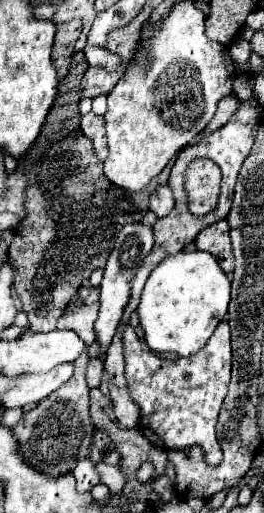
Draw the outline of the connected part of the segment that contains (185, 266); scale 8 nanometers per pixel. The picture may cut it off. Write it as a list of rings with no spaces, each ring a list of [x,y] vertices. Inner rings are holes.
[[[181,251],[165,257],[165,261],[151,271],[137,307],[147,345],[157,353],[177,353],[179,357],[195,355],[225,317],[229,291],[231,283],[211,253]]]

